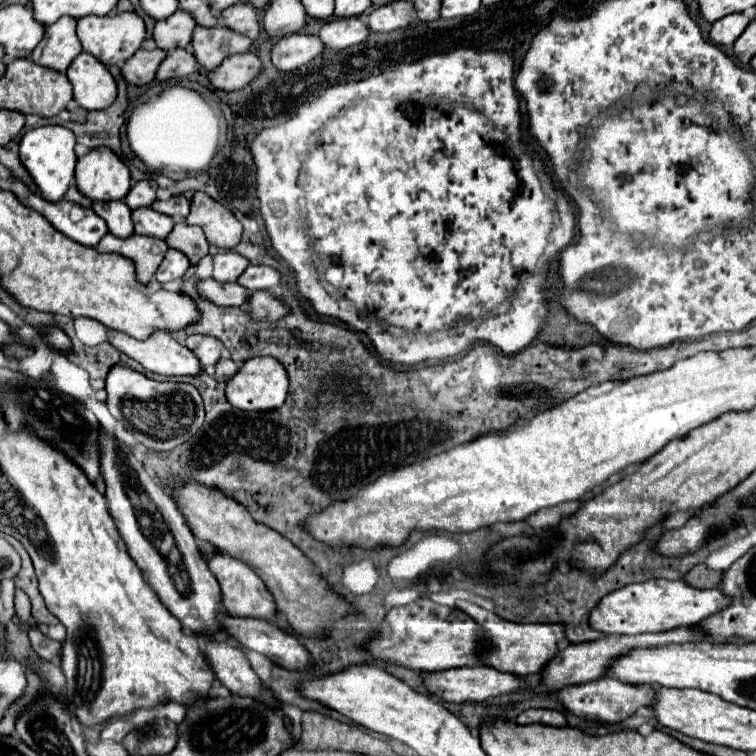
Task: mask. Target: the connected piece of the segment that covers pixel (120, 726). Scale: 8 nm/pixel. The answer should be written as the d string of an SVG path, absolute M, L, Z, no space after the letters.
M116 718L112 722L108 722L100 734L100 740L114 740L114 742L120 742L132 728L122 720L122 718Z

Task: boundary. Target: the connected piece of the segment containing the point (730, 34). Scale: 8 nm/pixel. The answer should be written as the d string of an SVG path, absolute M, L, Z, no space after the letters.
M742 12L736 14L728 14L720 20L716 20L712 24L712 32L710 32L710 40L714 44L724 44L724 46L732 46L736 42L736 38L744 32L744 28L748 26L750 18L744 16Z

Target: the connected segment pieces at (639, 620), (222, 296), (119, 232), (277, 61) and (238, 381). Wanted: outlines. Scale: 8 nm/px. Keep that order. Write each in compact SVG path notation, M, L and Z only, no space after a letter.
M648 580L640 584L628 584L620 590L610 592L600 600L590 616L592 628L604 634L644 634L644 632L662 632L678 626L698 624L704 618L724 610L730 604L730 596L724 594L720 588L700 590L678 580Z
M214 278L200 280L198 290L204 298L212 300L218 306L242 306L250 298L250 292L242 288L238 282L224 284L224 282L216 282Z
M114 200L114 202L94 202L92 210L104 218L104 222L108 224L108 230L114 236L130 236L134 234L134 226L130 220L130 208L126 208L124 200Z
M296 32L280 38L272 48L272 64L280 70L294 70L322 54L326 44L316 34Z
M256 356L244 362L244 366L228 380L226 398L240 410L274 410L284 404L288 394L288 372L272 356Z

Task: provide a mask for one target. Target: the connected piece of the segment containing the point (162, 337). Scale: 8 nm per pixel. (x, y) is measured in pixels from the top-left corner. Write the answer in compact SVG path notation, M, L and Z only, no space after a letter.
M110 332L110 342L126 352L128 356L132 356L136 362L140 362L146 370L156 372L156 374L164 374L164 376L200 376L204 366L200 364L200 360L194 356L194 352L190 352L186 346L182 346L180 342L176 342L168 332L156 332L154 336L150 336L148 340L136 340L128 334L122 332Z

